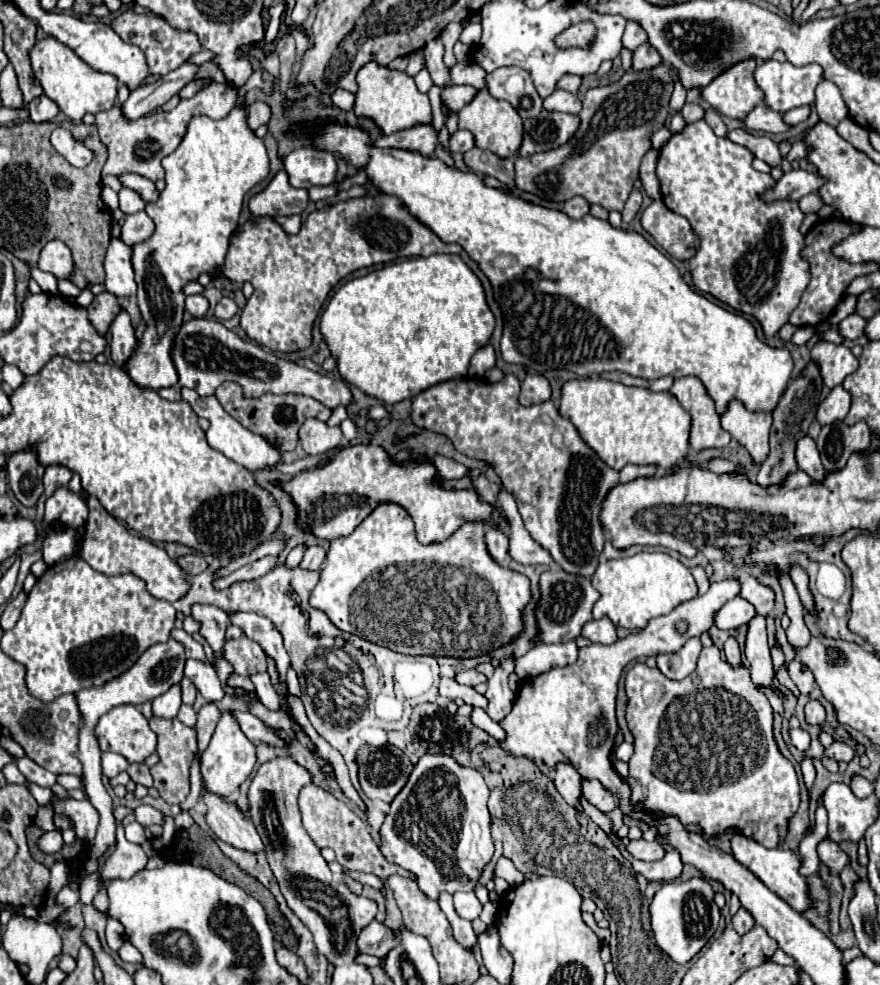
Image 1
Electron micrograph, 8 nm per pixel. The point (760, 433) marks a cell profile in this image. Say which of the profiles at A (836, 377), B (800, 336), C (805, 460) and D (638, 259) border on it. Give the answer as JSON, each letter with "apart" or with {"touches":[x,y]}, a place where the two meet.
{"A":"apart","B":"apart","C":"apart","D":{"touches":[744,406]}}

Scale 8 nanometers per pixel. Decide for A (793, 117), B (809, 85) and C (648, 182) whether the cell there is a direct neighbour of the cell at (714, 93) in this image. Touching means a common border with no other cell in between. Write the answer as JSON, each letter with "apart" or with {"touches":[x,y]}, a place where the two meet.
{"A":"apart","B":{"touches":[758,85]},"C":"apart"}

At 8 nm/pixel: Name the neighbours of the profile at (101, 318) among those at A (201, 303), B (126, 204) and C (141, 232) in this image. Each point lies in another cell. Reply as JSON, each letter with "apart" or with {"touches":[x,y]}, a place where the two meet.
{"A":"apart","B":"apart","C":"apart"}

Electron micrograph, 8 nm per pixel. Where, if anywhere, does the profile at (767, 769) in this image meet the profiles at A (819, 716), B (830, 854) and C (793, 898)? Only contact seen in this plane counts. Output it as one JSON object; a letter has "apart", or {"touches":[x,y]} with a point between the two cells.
{"A":"apart","B":"apart","C":{"touches":[756,841]}}

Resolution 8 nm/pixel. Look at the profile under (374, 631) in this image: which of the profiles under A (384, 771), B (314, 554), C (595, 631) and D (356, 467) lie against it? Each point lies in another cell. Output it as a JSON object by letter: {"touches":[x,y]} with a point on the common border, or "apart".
{"A":"apart","B":{"touches":[324,559]},"C":"apart","D":{"touches":[413,523]}}

